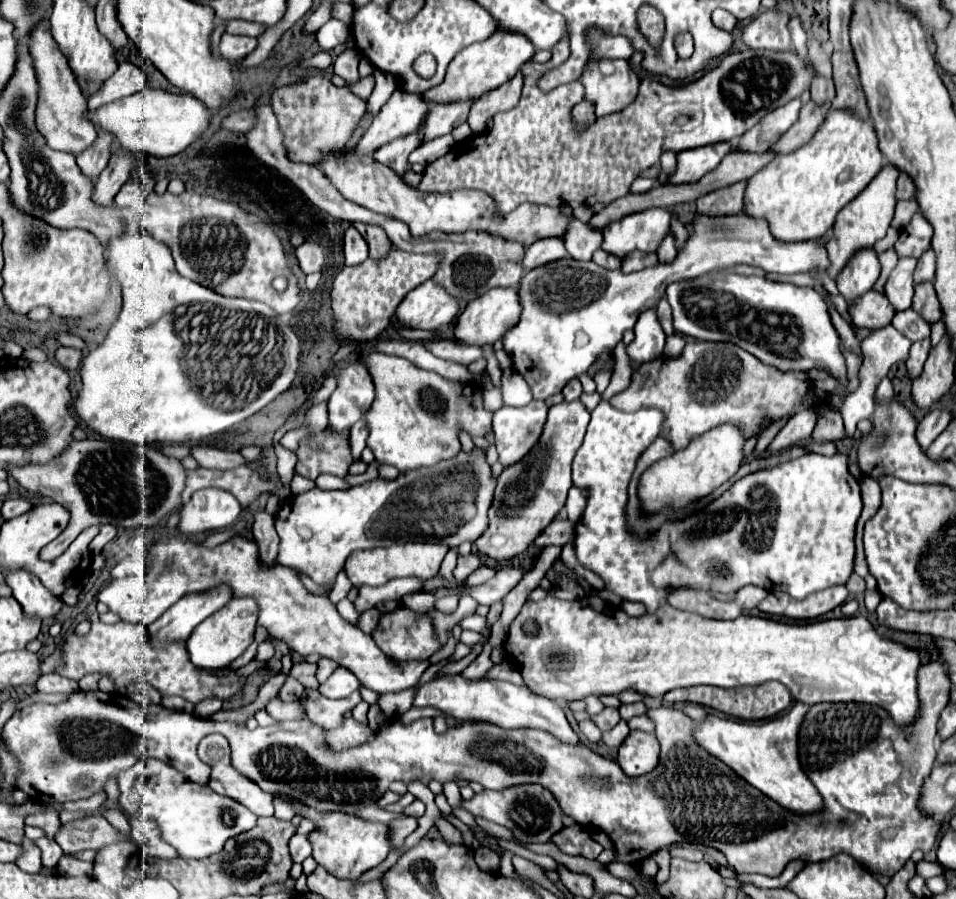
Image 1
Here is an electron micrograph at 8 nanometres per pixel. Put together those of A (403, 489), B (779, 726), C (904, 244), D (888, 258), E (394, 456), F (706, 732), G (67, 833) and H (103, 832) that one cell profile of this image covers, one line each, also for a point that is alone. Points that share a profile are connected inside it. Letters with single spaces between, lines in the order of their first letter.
A
B F
C
D
E
G H

